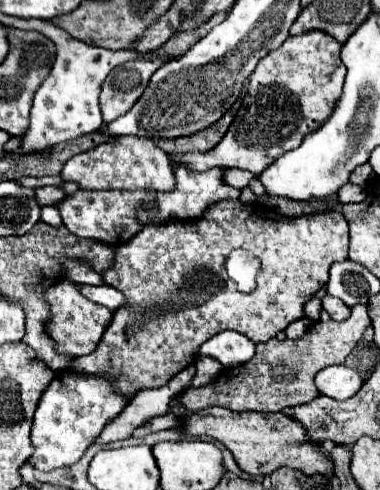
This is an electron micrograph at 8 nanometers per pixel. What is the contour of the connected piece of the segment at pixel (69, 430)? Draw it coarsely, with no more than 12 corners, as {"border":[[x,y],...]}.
{"border":[[60,371],[32,425],[40,471],[76,463],[126,407],[102,375]]}

